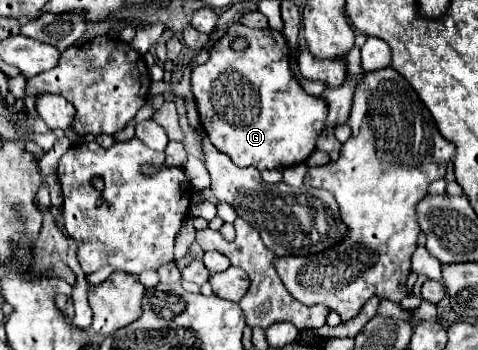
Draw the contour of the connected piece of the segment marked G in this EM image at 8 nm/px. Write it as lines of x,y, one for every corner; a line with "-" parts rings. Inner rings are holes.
231,24
221,40
215,42
211,56
205,64
195,66
191,74
191,90
199,108
201,126
209,134
217,150
225,152
237,166
255,166
257,170
283,170
305,162
313,150
315,140
325,124
327,106
323,98
313,98
301,90
297,78
289,68
289,48
281,32
265,28
253,30
247,26
-
243,38
249,42
245,50
233,50
233,42

